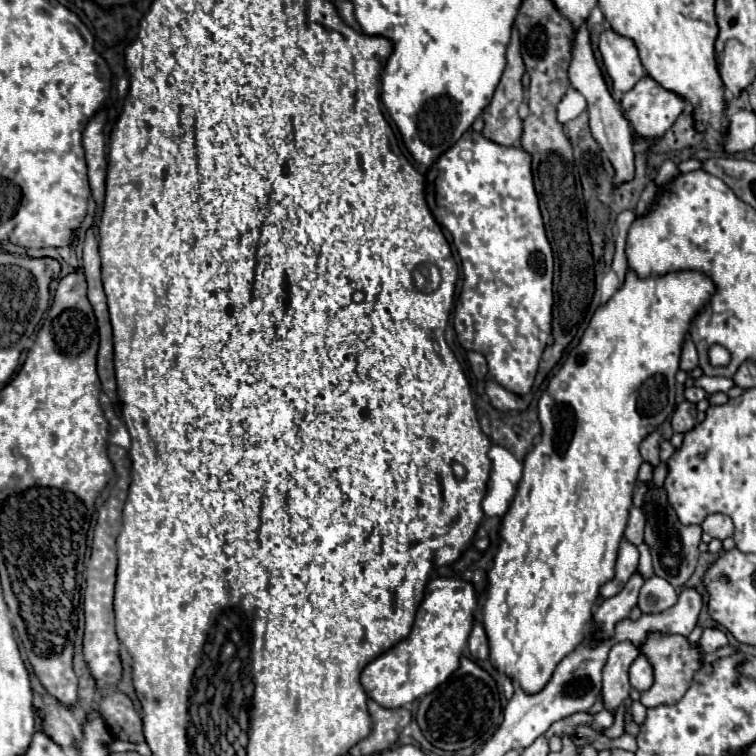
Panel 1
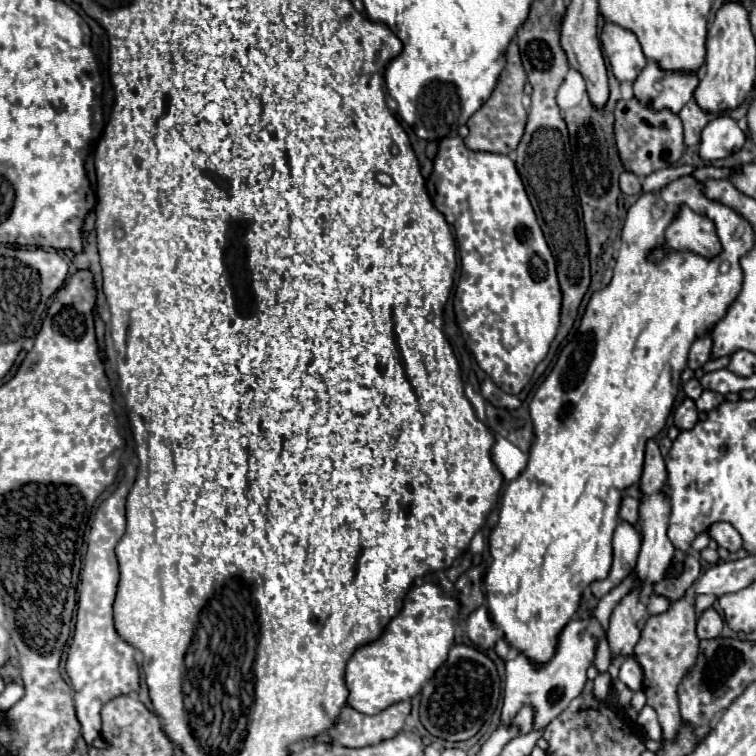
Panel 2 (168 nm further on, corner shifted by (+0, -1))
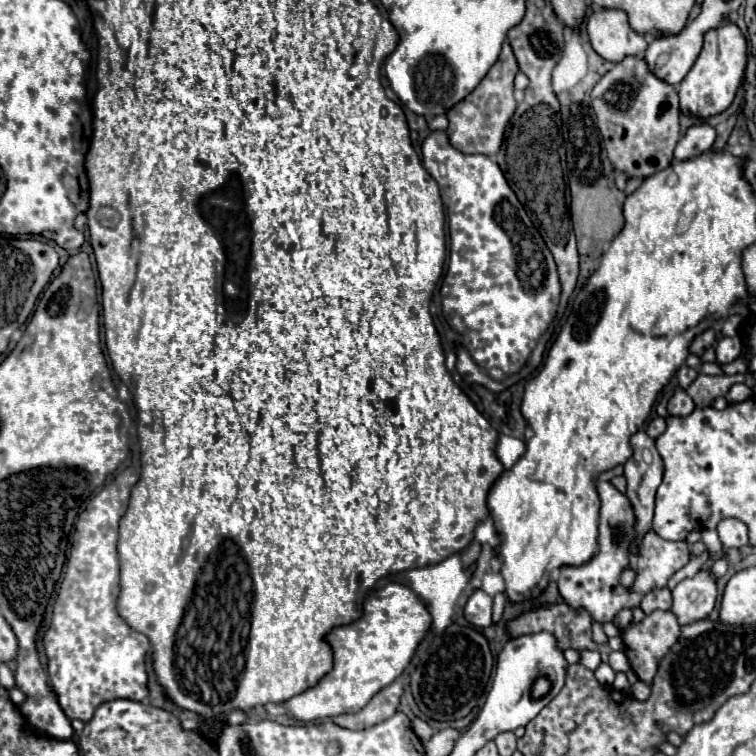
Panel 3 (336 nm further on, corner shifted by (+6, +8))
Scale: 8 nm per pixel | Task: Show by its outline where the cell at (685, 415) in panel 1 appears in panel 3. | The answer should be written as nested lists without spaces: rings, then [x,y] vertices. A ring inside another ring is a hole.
[[[676,389],[674,395],[668,399],[668,413],[674,417],[686,417],[696,409],[694,401],[688,397],[684,389]]]

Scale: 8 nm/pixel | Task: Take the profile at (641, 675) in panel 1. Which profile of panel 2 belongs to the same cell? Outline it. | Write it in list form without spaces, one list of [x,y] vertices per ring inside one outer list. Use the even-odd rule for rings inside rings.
[[[626,658],[620,666],[618,680],[624,682],[630,690],[642,690],[642,670],[634,658]]]

